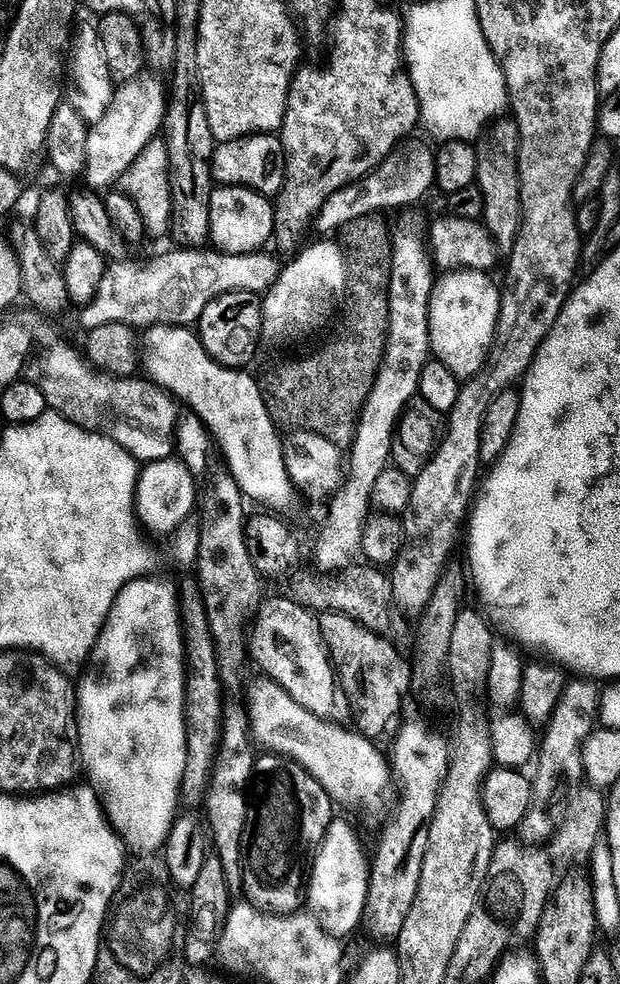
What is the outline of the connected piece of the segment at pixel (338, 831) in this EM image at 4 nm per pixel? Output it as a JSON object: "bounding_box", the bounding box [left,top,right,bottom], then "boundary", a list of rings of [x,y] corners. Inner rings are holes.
{"bounding_box":[306,819,370,938],"boundary":[[[333,819],[312,867],[312,883],[306,897],[307,903],[316,907],[314,912],[320,923],[333,936],[345,938],[361,927],[368,909],[369,875],[370,862],[364,858],[364,848],[355,830],[344,820]]]}

